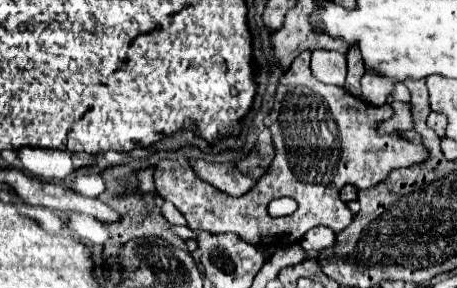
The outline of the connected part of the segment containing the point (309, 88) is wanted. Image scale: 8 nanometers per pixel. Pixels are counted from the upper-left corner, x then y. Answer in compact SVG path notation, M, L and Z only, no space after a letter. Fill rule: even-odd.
M301 52L289 72L279 78L275 104L269 112L275 158L269 170L243 196L231 196L215 186L203 182L193 174L187 160L163 160L155 170L155 190L161 198L173 202L185 216L191 230L205 230L211 234L231 232L253 246L289 246L303 238L315 226L327 226L341 232L351 224L353 212L341 204L339 192L345 184L357 188L371 188L385 180L393 168L423 162L427 152L419 144L411 144L391 134L377 134L375 124L391 116L391 106L371 106L351 96L343 88L317 82L309 70L311 52ZM291 196L299 208L291 216L271 218L267 204L273 198Z

